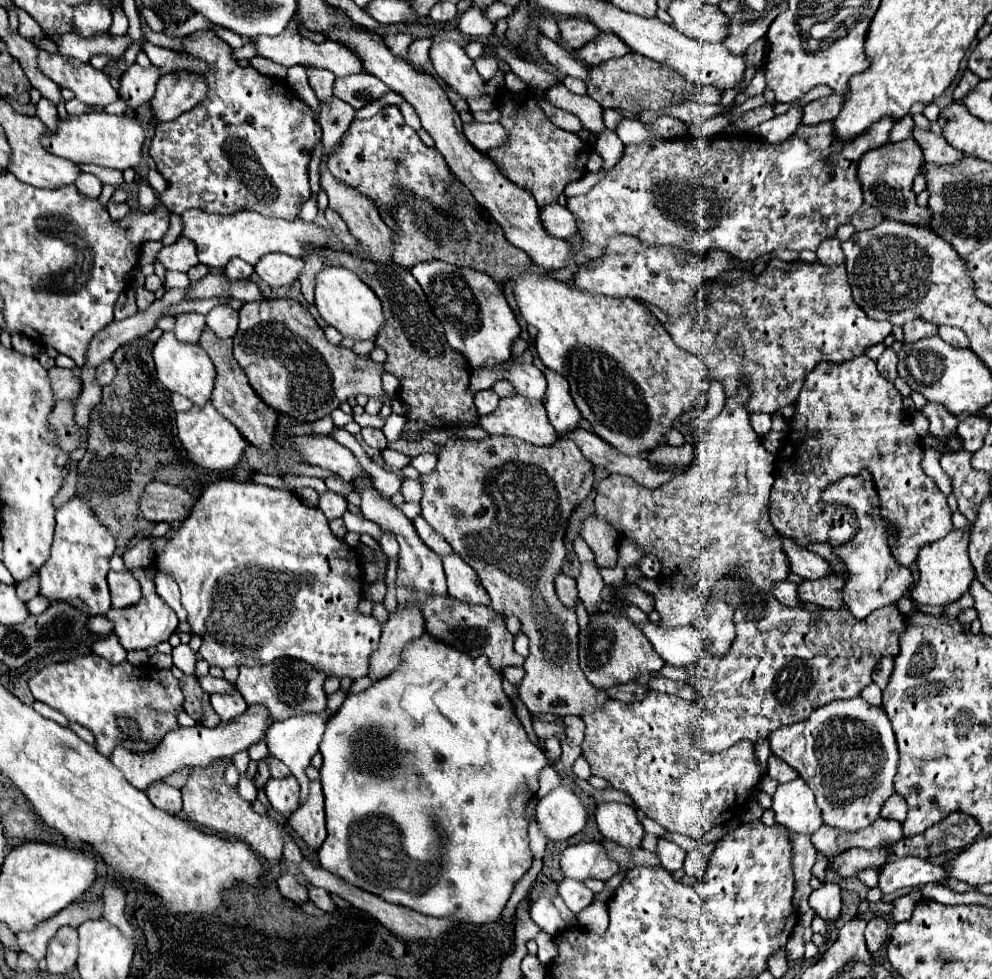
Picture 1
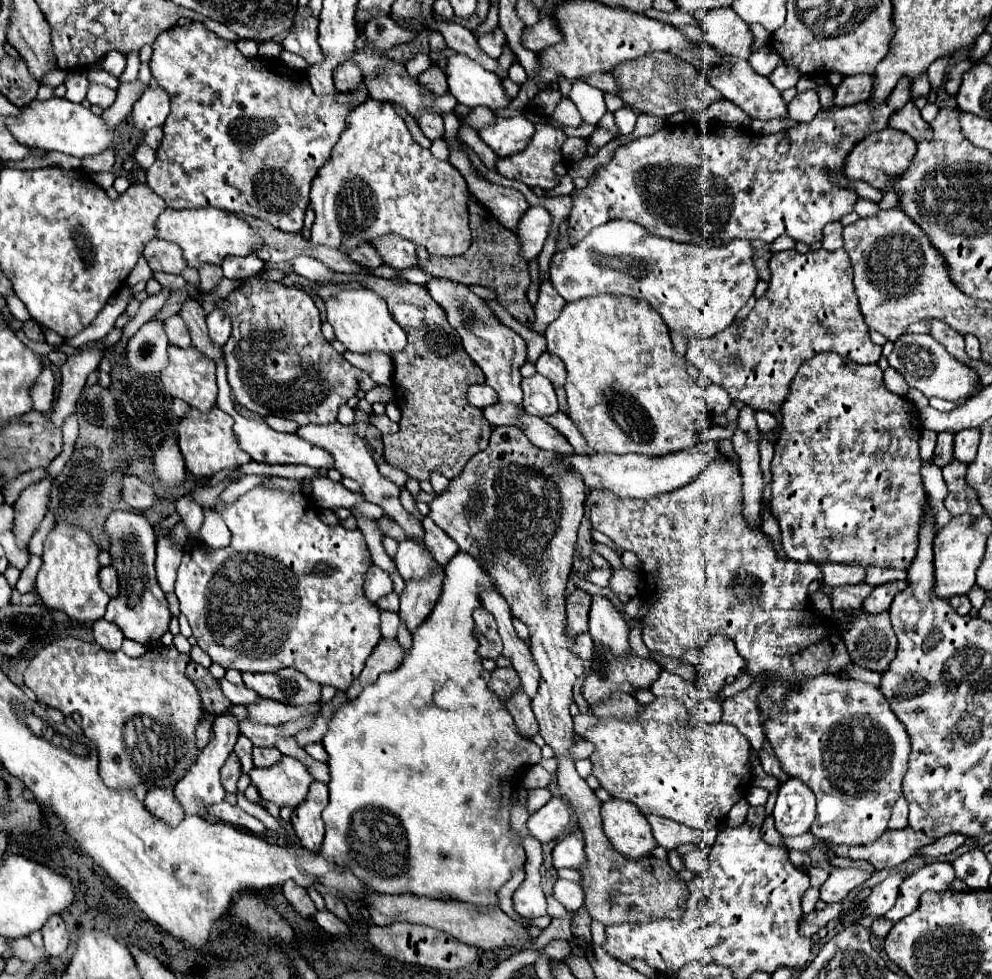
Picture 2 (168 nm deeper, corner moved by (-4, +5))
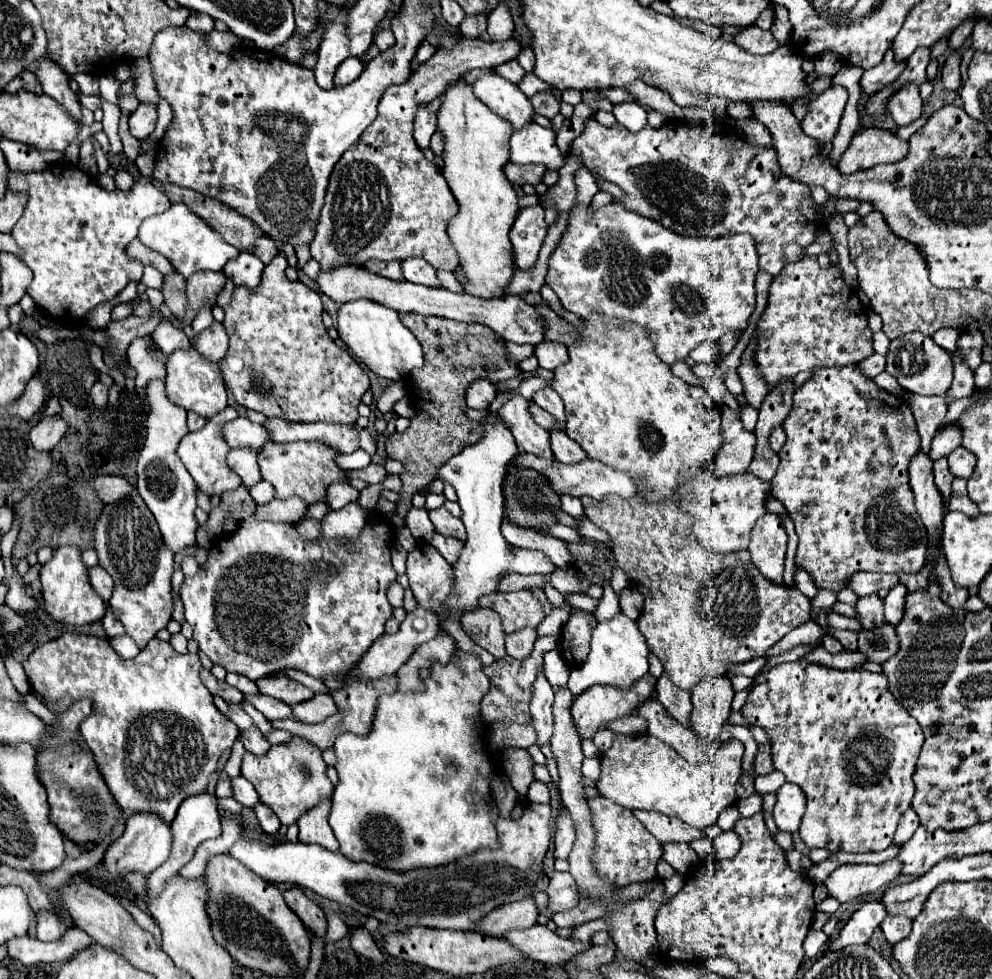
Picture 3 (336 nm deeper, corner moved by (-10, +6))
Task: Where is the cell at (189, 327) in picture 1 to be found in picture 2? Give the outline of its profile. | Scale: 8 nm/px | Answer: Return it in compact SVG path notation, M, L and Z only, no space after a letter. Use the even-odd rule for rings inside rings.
M179 315L165 319L165 333L167 333L167 339L171 345L177 345L177 347L189 347L191 345L189 331L187 331L185 323L179 319Z

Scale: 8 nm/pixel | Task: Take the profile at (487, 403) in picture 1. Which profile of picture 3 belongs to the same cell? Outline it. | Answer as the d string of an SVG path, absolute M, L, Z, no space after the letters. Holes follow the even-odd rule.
M475 380L469 388L467 388L467 406L481 410L481 408L489 408L489 404L495 400L497 390L489 380Z

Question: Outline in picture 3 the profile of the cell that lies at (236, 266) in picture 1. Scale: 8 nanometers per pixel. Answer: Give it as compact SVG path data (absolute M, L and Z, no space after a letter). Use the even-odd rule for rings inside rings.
M241 252L237 258L229 260L227 266L223 268L223 272L239 286L247 286L249 290L255 290L255 286L259 286L261 282L261 274L263 274L265 264L249 252Z

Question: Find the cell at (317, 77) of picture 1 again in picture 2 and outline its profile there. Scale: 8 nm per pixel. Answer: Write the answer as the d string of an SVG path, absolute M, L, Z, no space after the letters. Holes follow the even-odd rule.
M299 7L293 29L283 39L283 47L291 53L301 55L307 61L307 65L319 63L323 59L321 47L317 43L317 23L319 19L313 15L309 7Z

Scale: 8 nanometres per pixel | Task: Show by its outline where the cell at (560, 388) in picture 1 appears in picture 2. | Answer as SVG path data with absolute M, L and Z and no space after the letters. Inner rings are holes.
M545 351L535 361L535 369L543 377L547 377L553 385L563 385L565 383L565 367L563 367L563 363L561 363L561 359L557 355L551 355L551 353Z

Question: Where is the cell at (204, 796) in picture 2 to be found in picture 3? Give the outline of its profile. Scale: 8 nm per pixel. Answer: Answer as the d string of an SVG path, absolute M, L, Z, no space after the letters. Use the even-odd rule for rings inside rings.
M207 790L201 794L193 794L187 796L179 810L173 824L173 846L171 846L171 856L167 862L163 862L155 872L151 872L151 890L163 890L163 882L167 882L167 878L175 876L195 854L197 846L209 838L219 838L221 836L221 822L219 822L219 812L217 812L217 802L219 798L215 794L209 794Z

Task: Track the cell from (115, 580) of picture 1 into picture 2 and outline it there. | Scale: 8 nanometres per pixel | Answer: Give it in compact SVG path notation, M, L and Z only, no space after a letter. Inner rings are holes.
M103 567L99 571L99 583L101 583L101 589L107 591L109 597L117 597L119 581L117 581L117 573L115 573L113 567Z

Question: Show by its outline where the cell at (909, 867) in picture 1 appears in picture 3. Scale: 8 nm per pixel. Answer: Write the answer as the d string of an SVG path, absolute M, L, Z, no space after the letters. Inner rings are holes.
M871 900L865 902L853 916L851 920L843 926L841 934L837 940L831 942L829 950L839 950L847 944L863 944L871 938L873 930L887 918L887 908L881 900Z

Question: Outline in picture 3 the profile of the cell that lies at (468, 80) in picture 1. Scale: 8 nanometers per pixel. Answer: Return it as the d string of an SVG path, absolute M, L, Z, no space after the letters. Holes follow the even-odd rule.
M495 72L479 76L471 84L471 88L485 106L489 106L501 118L511 120L515 130L519 126L525 126L527 122L531 122L531 118L535 114L529 98L519 90L519 86L513 82L507 82L505 78L501 78Z

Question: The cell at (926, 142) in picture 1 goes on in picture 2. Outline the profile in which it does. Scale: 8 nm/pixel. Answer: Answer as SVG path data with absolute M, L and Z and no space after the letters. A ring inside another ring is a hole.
M913 101L905 103L905 107L901 107L899 111L895 111L895 115L889 119L889 127L907 133L913 139L931 139L931 129L921 119L919 109L915 107Z

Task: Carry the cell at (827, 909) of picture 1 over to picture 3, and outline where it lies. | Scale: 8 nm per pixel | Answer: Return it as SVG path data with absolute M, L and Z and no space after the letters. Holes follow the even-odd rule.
M897 858L871 866L871 864L845 864L839 866L831 876L825 880L829 896L837 898L839 902L849 902L863 894L877 892L885 884L893 882L901 872L901 862Z

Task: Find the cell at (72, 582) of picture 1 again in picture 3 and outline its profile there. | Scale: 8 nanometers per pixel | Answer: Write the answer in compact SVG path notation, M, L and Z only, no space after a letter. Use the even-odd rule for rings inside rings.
M57 546L53 550L51 560L41 568L41 588L43 588L43 600L45 610L51 614L53 620L63 624L93 624L99 622L105 612L107 604L99 594L95 594L91 582L89 582L89 568L81 560L81 548L77 546Z

